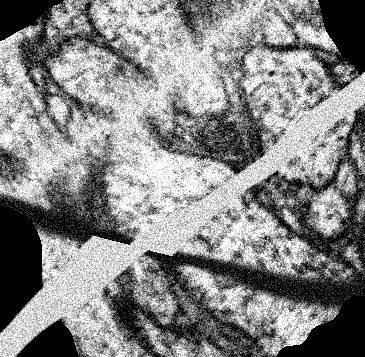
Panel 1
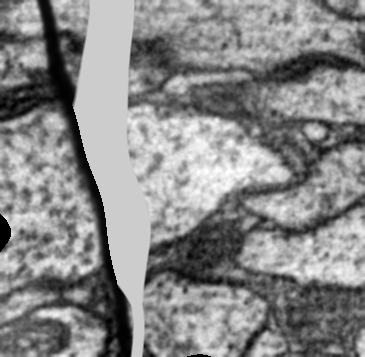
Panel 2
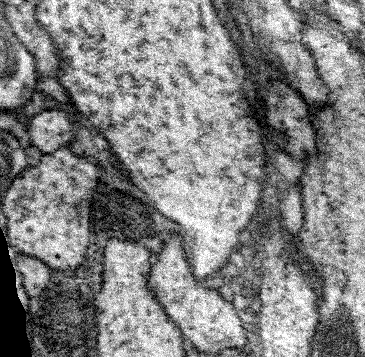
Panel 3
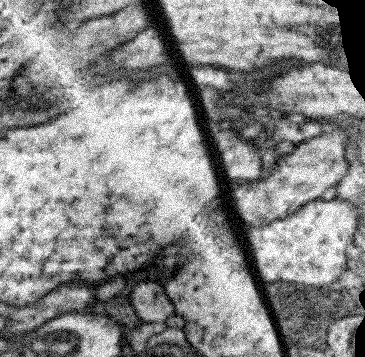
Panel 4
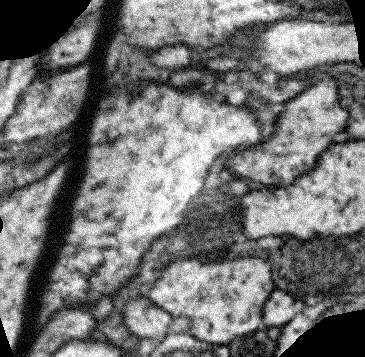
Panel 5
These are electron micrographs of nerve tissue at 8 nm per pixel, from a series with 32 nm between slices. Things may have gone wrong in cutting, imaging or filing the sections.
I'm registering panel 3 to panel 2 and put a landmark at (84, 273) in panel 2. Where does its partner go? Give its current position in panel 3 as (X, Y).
(68, 89)

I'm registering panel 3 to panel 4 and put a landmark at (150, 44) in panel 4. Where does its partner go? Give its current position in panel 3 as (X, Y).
(294, 115)

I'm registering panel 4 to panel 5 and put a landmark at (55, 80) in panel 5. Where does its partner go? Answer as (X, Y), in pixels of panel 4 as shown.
(83, 23)

